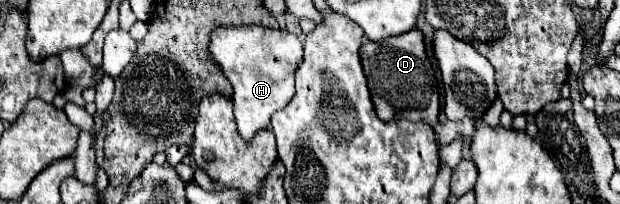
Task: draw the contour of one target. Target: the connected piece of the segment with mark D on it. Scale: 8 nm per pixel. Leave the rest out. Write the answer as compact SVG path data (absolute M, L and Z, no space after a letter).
M418 29L376 43L364 39L360 49L360 59L372 95L374 111L382 121L396 121L400 115L402 119L414 123L426 121L430 127L438 123L440 101L438 101L436 77L424 49L422 33Z

